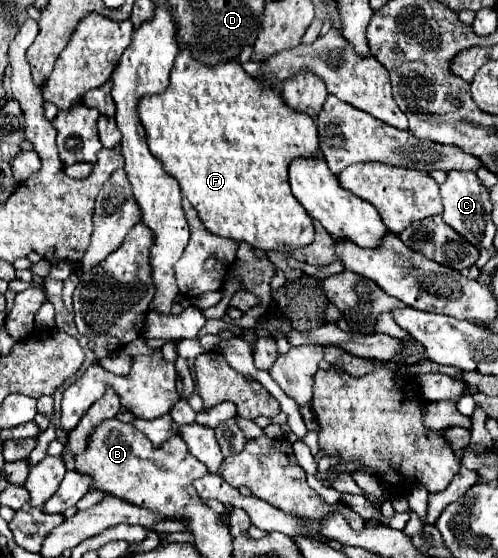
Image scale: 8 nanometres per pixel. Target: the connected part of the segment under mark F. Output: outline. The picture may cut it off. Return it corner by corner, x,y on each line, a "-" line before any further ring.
181,48
171,70
169,86
161,94
139,100
139,118
147,132
149,150
179,182
183,196
195,206
207,230
247,242
253,248
279,252
305,246
313,240
311,216
291,194
287,168
297,156
317,156
317,126
311,116
289,108
279,90
247,74
239,60
207,66
199,64
187,48

